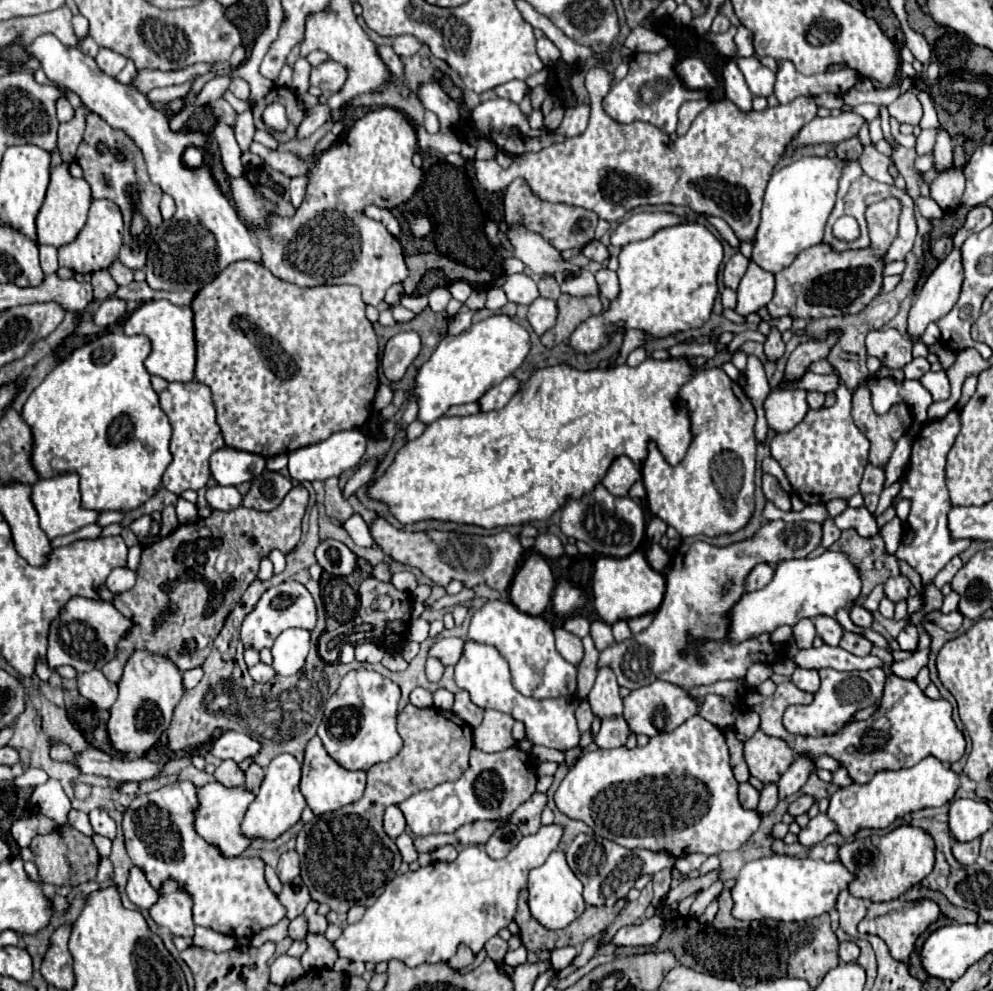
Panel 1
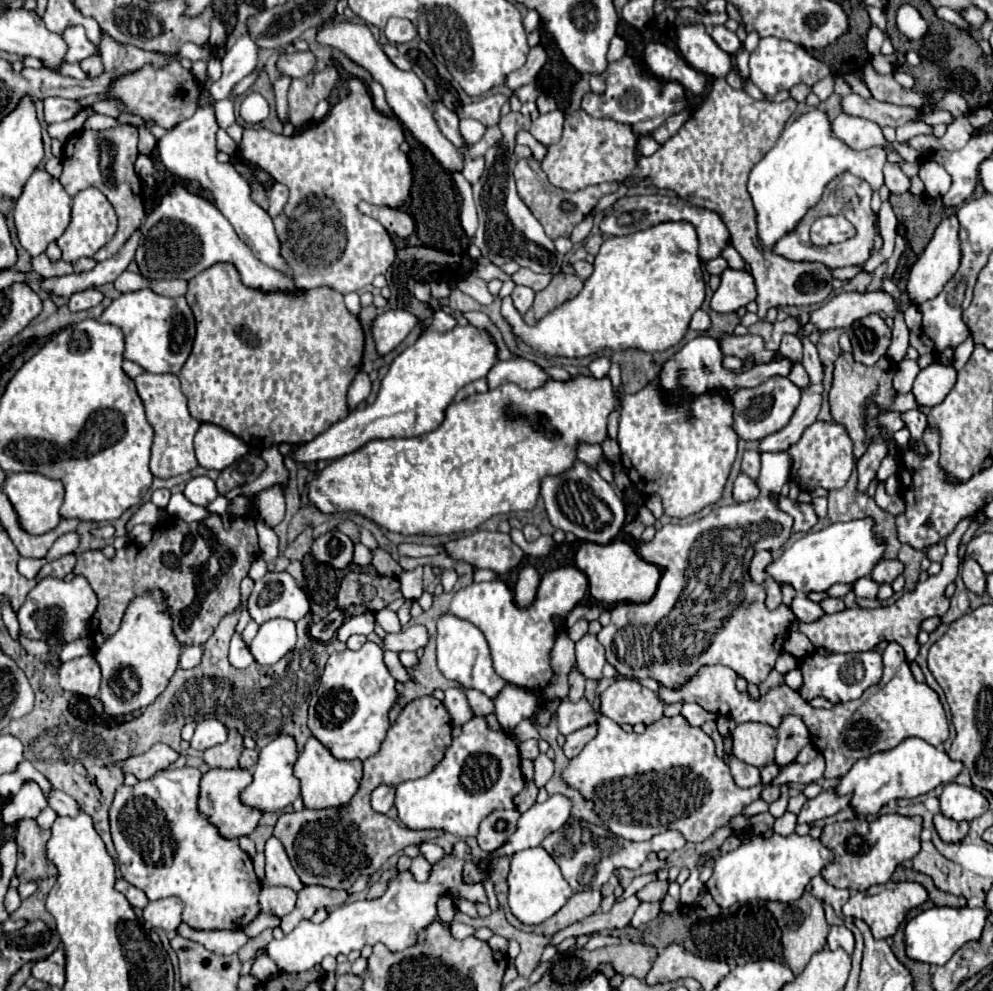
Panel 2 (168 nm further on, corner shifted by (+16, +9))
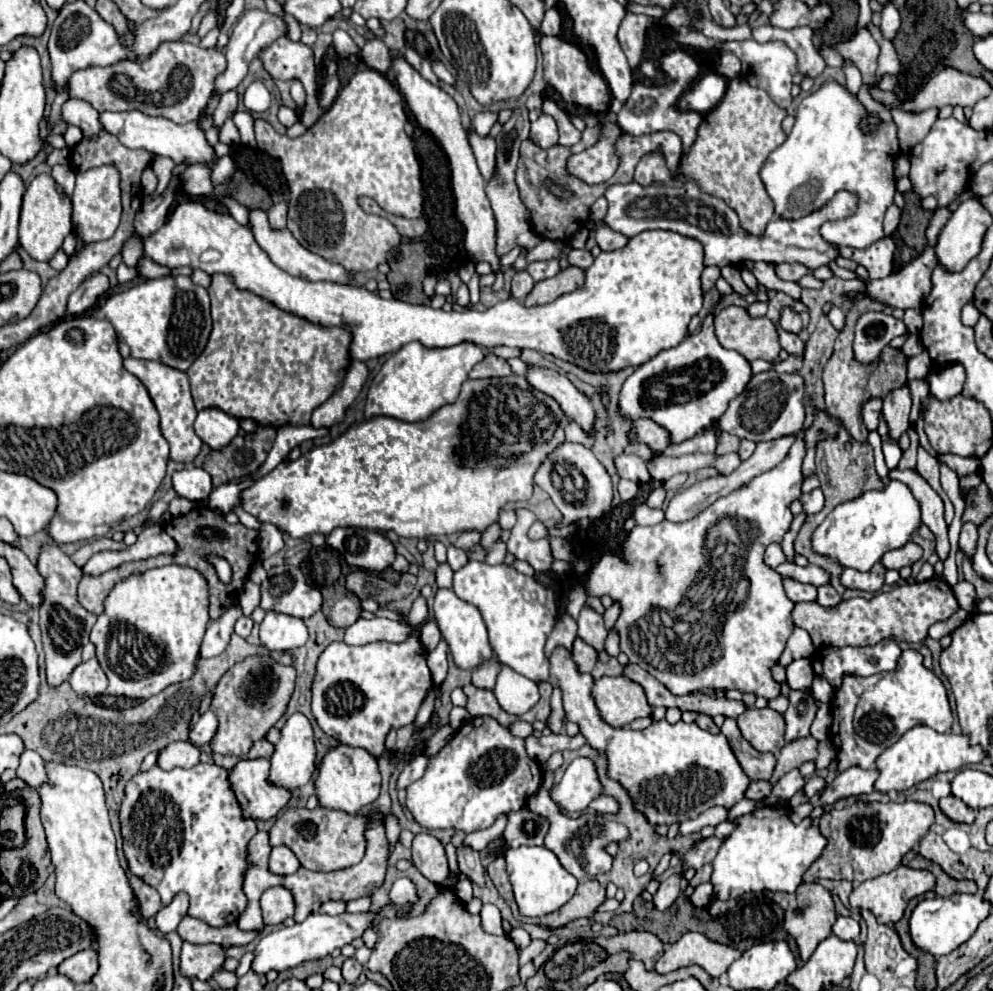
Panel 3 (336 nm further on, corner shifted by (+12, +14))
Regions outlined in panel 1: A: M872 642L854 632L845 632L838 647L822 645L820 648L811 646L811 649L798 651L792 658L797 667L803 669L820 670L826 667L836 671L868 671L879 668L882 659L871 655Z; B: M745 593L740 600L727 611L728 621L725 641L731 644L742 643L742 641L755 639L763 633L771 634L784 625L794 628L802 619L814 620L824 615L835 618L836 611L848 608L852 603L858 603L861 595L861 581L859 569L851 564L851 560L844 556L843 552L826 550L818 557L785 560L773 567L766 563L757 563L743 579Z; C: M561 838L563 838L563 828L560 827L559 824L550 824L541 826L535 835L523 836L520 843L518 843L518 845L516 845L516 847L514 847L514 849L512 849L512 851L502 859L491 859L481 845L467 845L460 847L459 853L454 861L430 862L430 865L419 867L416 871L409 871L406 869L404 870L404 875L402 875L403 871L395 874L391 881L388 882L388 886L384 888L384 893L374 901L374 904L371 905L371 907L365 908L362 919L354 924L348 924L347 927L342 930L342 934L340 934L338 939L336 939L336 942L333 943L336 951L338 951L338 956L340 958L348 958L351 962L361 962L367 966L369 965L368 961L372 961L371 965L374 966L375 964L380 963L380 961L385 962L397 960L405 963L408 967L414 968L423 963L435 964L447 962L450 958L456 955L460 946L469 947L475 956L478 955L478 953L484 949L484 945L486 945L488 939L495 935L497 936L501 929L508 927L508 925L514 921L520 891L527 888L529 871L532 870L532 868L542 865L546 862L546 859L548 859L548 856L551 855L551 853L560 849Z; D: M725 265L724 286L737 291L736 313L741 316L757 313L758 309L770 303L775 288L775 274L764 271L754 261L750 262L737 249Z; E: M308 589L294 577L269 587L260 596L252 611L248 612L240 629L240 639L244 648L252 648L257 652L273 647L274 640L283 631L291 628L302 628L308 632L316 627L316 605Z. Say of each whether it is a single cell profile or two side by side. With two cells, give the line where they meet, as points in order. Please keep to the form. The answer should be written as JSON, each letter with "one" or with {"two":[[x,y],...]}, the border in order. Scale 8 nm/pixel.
{"A":{"two":[[838,646],[842,646],[857,656],[869,654]]},"B":{"two":[[774,567],[771,579],[764,586],[745,592]]},"C":"one","D":{"two":[[751,262],[741,277],[737,290]]},"E":"one"}

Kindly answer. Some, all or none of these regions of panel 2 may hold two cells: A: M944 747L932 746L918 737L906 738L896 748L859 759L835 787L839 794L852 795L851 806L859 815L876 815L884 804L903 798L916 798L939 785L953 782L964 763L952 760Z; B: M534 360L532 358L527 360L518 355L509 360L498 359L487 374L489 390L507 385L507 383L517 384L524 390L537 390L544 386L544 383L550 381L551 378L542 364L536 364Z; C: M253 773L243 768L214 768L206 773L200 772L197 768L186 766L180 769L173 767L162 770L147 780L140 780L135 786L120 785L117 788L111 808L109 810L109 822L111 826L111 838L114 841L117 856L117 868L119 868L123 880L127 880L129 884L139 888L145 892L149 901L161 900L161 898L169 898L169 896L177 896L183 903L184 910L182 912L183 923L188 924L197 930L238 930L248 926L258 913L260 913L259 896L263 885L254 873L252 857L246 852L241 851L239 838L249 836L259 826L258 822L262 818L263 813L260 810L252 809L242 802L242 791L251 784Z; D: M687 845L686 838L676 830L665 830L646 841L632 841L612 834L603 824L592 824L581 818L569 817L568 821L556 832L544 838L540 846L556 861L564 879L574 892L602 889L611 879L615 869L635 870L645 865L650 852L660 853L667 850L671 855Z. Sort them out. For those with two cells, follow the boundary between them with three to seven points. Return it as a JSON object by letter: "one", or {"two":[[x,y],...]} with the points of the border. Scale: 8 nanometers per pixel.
{"A":"one","B":"one","C":{"two":[[203,773],[199,781],[197,800],[199,809],[224,837],[235,837],[238,839]]},"D":"one"}

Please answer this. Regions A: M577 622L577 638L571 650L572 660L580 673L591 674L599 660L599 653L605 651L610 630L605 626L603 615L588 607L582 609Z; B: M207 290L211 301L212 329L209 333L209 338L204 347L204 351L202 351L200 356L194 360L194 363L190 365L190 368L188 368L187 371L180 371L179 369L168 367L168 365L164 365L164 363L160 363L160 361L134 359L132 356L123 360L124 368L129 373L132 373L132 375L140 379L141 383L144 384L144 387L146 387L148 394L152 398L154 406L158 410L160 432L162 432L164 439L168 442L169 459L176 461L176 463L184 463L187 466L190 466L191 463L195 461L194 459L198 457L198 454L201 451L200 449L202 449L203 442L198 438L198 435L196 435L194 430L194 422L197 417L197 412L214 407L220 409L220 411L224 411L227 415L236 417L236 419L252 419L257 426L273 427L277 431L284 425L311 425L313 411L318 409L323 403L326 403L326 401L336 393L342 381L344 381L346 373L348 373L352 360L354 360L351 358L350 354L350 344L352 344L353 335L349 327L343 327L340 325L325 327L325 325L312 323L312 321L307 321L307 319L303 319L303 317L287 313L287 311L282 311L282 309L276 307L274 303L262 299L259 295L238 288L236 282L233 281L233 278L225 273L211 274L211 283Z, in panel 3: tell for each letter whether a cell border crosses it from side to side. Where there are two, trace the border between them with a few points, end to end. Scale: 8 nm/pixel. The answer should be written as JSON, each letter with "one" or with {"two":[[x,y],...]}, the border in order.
{"A":{"two":[[577,638],[579,637],[589,644],[598,653]]},"B":{"two":[[185,371],[193,405],[197,411]]}}

